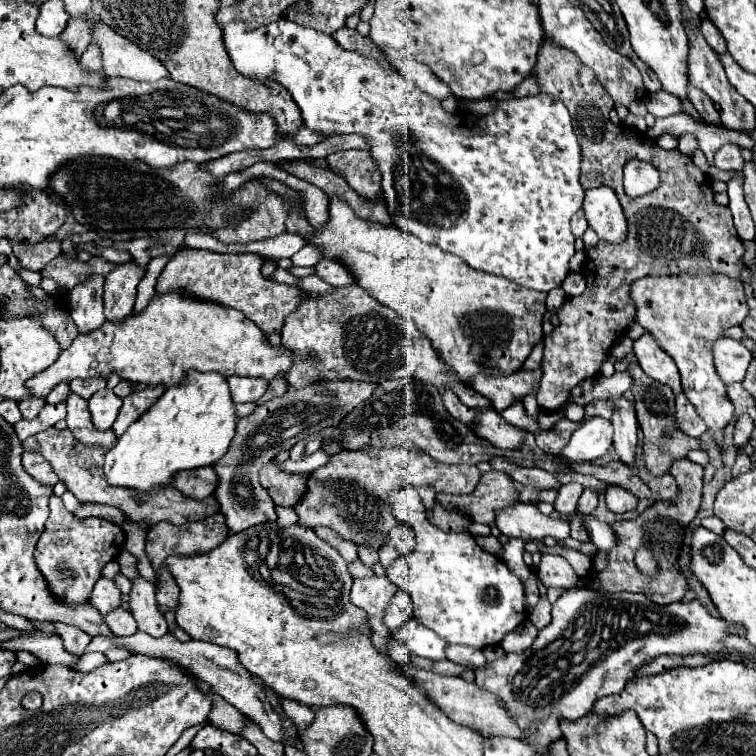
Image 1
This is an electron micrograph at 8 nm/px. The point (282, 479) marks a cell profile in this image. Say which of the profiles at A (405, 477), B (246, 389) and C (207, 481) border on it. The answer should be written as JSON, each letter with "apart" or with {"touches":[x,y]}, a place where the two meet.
{"A":{"touches":[303,492]},"B":"apart","C":"apart"}

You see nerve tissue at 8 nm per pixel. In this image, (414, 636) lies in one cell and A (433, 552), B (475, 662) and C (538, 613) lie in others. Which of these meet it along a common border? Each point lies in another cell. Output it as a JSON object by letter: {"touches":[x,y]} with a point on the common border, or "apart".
{"A":{"touches":[431,629]},"B":{"touches":[445,651]},"C":"apart"}

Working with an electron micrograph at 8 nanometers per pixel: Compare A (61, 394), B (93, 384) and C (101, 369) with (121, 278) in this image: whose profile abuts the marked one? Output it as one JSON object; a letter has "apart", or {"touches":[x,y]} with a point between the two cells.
{"A":"apart","B":"apart","C":{"touches":[119,319]}}

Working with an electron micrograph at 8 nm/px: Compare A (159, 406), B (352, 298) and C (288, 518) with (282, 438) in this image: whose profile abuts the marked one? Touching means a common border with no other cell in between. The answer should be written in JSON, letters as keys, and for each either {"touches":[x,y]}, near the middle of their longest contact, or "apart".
{"A":{"touches":[229,443]},"B":{"touches":[334,379]},"C":{"touches":[275,513]}}

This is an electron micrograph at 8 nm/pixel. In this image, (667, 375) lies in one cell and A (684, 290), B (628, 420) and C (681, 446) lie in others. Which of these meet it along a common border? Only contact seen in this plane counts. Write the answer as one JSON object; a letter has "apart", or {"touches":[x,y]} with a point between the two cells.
{"A":{"touches":[669,355]},"B":"apart","C":{"touches":[655,380]}}

